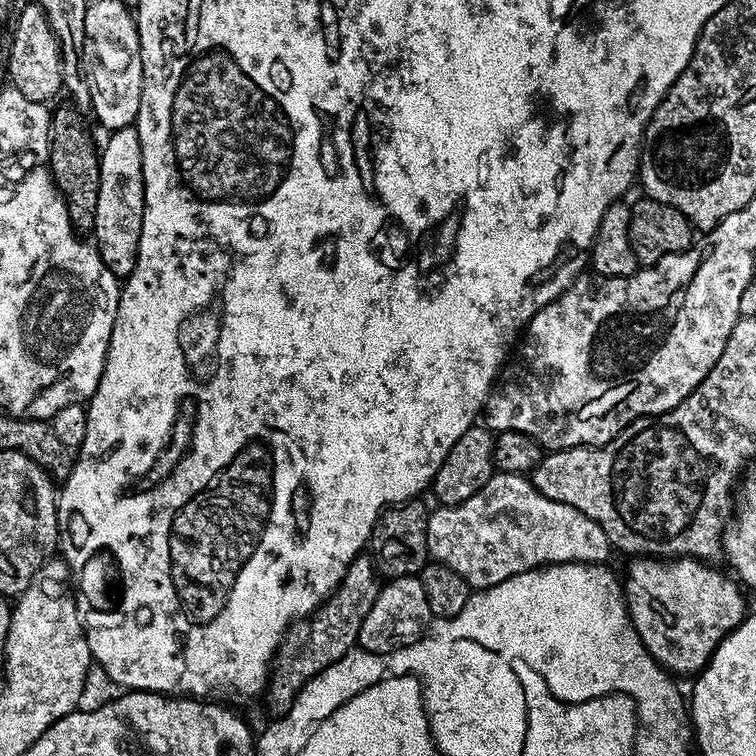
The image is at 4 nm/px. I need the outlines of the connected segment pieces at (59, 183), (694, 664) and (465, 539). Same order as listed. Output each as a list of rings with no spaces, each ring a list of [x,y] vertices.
[[[75,106],[60,108],[51,113],[52,131],[48,133],[46,167],[52,173],[56,189],[66,202],[66,210],[77,233],[88,234],[95,229],[98,210],[98,186],[100,185],[100,158],[98,144],[92,141],[84,125],[81,109]]]
[[[691,556],[679,558],[636,558],[628,573],[622,576],[624,602],[628,605],[628,619],[644,648],[660,663],[660,667],[677,677],[695,677],[708,665],[708,659],[729,632],[736,629],[746,615],[741,585],[731,575],[723,576],[718,569]]]
[[[496,472],[466,502],[455,506],[436,506],[428,517],[428,554],[437,564],[446,564],[454,574],[461,576],[468,583],[469,589],[483,590],[514,574],[529,572],[531,568],[549,564],[598,564],[607,561],[610,545],[608,535],[586,514],[574,506],[554,502],[543,496],[532,485],[527,475],[515,476],[505,472]]]

